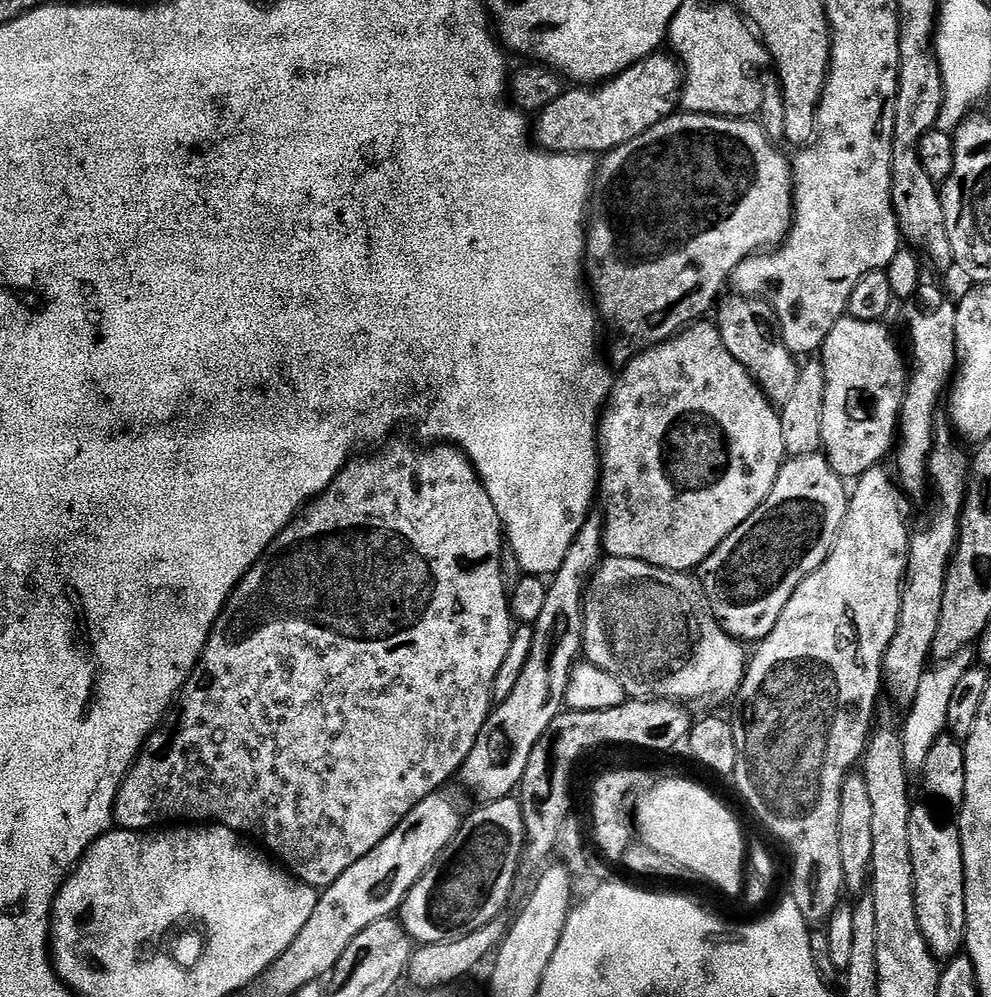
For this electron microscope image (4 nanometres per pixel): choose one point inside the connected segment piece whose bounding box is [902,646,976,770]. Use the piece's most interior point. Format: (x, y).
(926, 723)

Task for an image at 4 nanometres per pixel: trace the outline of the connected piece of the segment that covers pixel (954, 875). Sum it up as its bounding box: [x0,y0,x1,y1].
[910,805,966,962]

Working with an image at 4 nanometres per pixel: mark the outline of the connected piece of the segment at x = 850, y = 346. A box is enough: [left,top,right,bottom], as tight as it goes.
[822,315,902,482]

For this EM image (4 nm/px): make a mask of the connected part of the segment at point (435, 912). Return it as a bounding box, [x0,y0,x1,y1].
[398,798,526,945]

